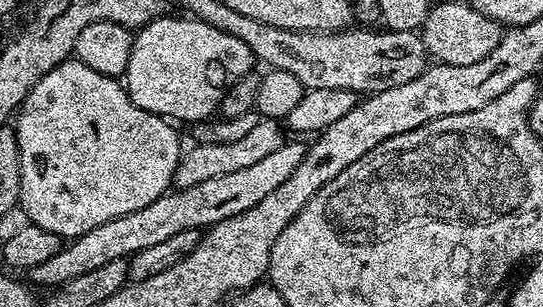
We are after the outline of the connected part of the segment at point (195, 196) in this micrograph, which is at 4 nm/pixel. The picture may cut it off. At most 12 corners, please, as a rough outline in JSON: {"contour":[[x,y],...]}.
{"contour":[[305,142],[169,191],[27,270],[64,287],[113,259],[206,231],[286,183]]}

